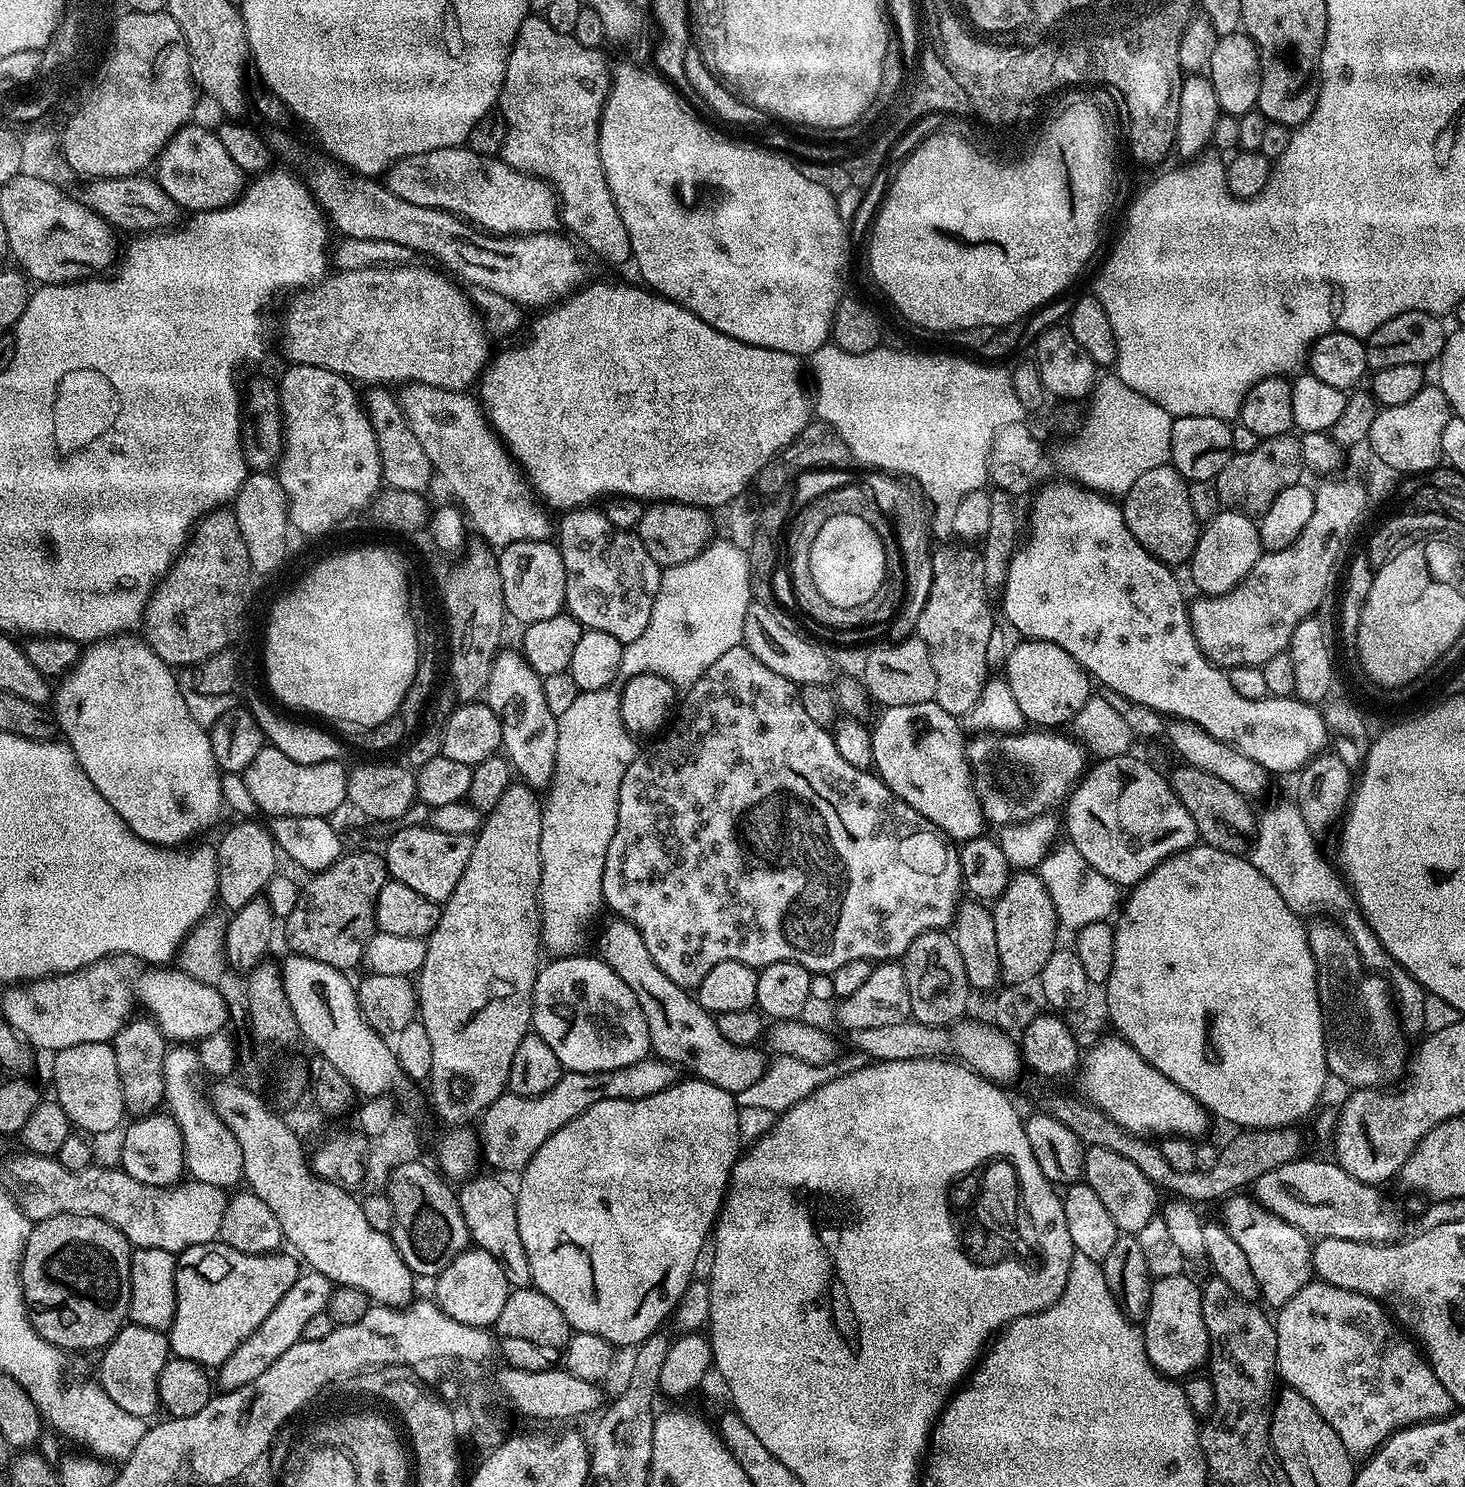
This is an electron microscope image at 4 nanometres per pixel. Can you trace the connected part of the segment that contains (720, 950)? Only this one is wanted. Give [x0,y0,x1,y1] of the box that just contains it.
[602,648,962,990]

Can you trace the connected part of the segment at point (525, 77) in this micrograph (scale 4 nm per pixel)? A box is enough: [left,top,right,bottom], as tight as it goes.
[498,15,632,264]

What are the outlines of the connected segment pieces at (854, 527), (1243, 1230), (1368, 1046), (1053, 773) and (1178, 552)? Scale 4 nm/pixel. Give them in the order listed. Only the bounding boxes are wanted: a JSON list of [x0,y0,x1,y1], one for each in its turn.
[[808,512,886,608],[1222,1194,1313,1310],[1307,924,1410,1090],[970,730,1084,826],[1122,463,1198,566]]

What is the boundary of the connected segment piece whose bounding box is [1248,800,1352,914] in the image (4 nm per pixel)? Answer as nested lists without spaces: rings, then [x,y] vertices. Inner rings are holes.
[[[1293,801],[1280,802],[1257,821],[1248,859],[1252,865],[1278,892],[1292,912],[1305,914],[1314,910],[1334,911],[1340,902],[1351,901],[1352,892],[1347,883],[1334,872],[1322,856],[1315,833],[1306,826],[1301,811]]]

